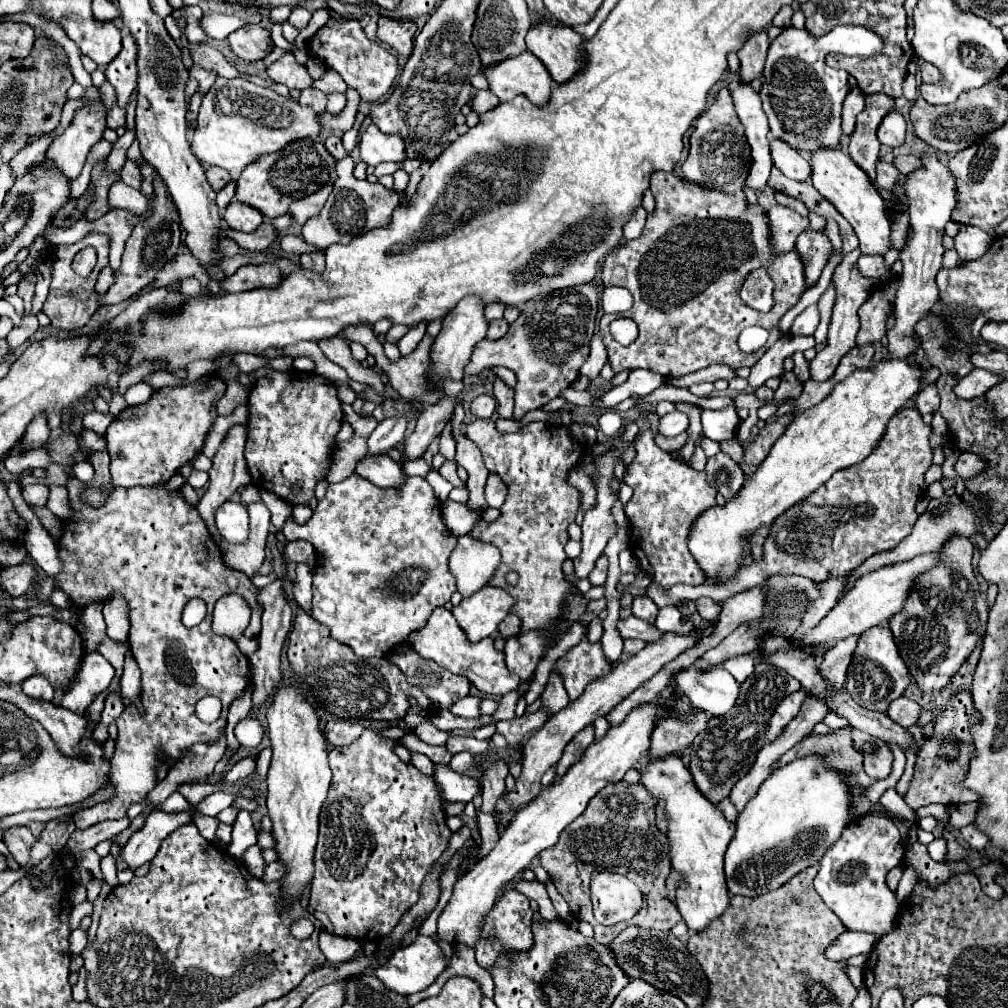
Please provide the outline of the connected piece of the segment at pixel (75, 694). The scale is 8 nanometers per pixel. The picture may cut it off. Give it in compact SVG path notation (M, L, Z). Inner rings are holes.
M99 653L83 655L77 679L73 679L67 693L63 695L61 707L71 709L77 715L85 715L93 699L109 687L113 675L115 675L115 669L103 655Z

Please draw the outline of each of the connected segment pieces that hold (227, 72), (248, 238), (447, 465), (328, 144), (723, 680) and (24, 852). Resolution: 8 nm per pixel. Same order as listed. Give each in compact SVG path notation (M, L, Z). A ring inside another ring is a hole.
M187 43L187 45L193 55L195 65L205 67L205 69L215 69L219 73L219 77L225 77L225 79L239 77L239 71L215 47L205 45L205 43Z
M265 221L259 229L255 229L253 233L241 233L241 231L227 231L229 239L235 239L243 249L251 249L251 251L265 251L269 247L275 245L275 239L279 237L279 231L271 225L271 221Z
M445 461L443 465L441 465L441 469L439 469L439 473L453 485L453 487L463 487L463 483L461 483L461 479L457 477L457 469L453 467L453 461Z
M329 137L325 141L325 149L335 157L335 161L339 161L339 159L343 159L347 155L347 151L343 149L343 143L341 143L339 137Z
M721 665L705 671L699 671L697 667L685 669L675 675L673 683L677 685L677 691L689 697L693 707L705 711L709 717L725 715L739 695L739 683Z
M15 825L3 831L3 843L7 845L7 849L11 851L11 855L19 865L25 865L29 861L29 847L35 841L37 839L31 835L29 827L25 825Z

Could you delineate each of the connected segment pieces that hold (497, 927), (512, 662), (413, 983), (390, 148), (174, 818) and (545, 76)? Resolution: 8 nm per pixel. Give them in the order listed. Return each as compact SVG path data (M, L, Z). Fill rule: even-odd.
M515 889L503 891L501 899L497 899L497 903L493 903L489 915L485 915L485 927L481 927L481 943L477 943L477 947L475 947L477 963L485 971L491 971L501 953L529 951L531 945L533 945L531 917L533 917L533 911L529 909L529 899L525 895L517 893ZM489 937L495 937L495 941L489 941Z
M525 631L525 635L509 637L505 643L505 661L509 671L517 673L521 681L533 677L539 659L545 655L545 643L549 635L537 635L537 631Z
M419 935L415 939L415 943L411 943L409 947L403 947L403 949L397 949L391 959L387 963L383 963L375 975L385 983L387 989L391 991L397 991L401 995L411 995L411 993L419 993L423 989L427 989L439 975L441 971L447 967L447 961L445 961L445 953L443 949L437 945L437 941L433 937L423 937Z
M373 123L363 131L359 139L361 159L375 167L383 161L405 161L405 145L399 135L385 135Z
M155 809L149 813L147 823L143 829L133 833L133 837L127 841L127 845L121 849L123 861L135 871L137 867L149 863L161 841L171 835L177 827L187 825L193 821L193 815L189 811L179 811L179 813L165 813L161 809Z
M529 51L505 59L483 71L489 81L489 89L499 101L509 101L515 95L525 95L535 107L547 105L551 99L551 75L545 65Z

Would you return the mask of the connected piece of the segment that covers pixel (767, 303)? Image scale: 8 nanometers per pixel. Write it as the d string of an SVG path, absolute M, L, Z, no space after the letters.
M765 269L749 273L741 289L741 299L749 307L761 312L768 312L773 307L773 281Z

